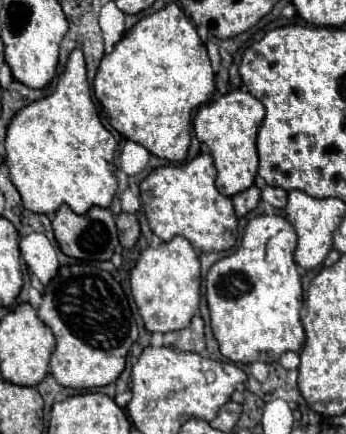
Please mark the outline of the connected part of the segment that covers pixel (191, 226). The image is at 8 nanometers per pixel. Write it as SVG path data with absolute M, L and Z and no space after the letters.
M200 153L192 161L158 167L140 183L140 199L144 203L144 211L150 223L150 229L162 239L170 241L176 235L186 237L196 251L228 251L234 247L238 237L238 221L234 213L234 205L230 197L224 197L216 189L216 167L210 153Z

